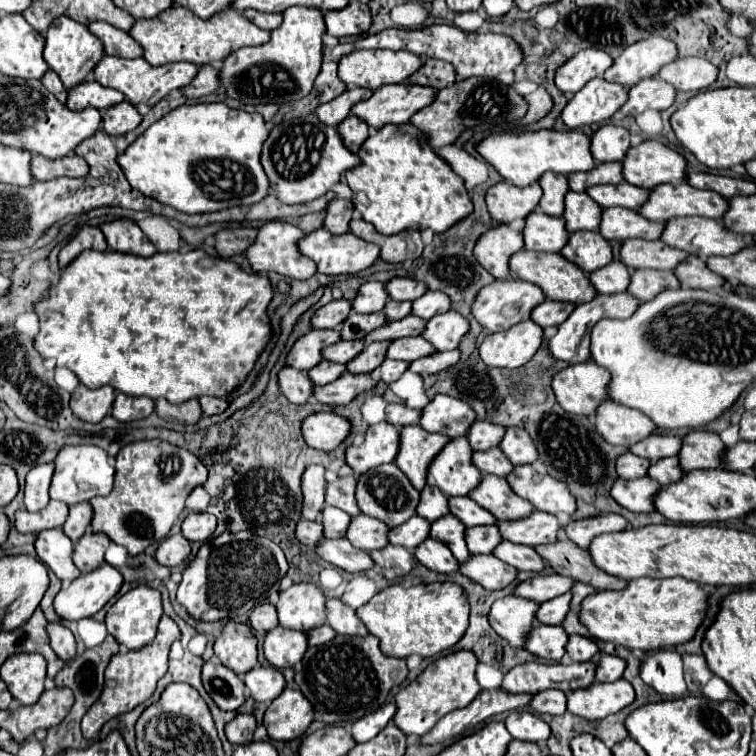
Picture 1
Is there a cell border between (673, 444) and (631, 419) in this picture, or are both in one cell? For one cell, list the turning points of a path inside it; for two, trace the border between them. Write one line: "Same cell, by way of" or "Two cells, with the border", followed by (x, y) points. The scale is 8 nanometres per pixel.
Two cells, with the border (629, 448), (639, 443), (639, 441), (644, 441), (645, 439), (647, 439), (647, 437), (652, 437), (654, 434), (659, 432)

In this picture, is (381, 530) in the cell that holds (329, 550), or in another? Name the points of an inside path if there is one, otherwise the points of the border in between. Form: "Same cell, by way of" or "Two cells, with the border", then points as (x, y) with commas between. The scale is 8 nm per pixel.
Two cells, with the border (346, 538), (355, 547), (357, 547), (357, 549), (362, 549), (363, 551), (369, 553)

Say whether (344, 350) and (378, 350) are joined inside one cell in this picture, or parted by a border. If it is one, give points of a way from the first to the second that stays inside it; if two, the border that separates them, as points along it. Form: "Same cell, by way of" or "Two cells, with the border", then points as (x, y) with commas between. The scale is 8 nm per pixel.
Two cells, with the border (347, 366), (348, 364), (350, 364), (351, 361), (353, 361), (355, 357), (360, 356), (360, 354), (364, 352), (366, 346)

